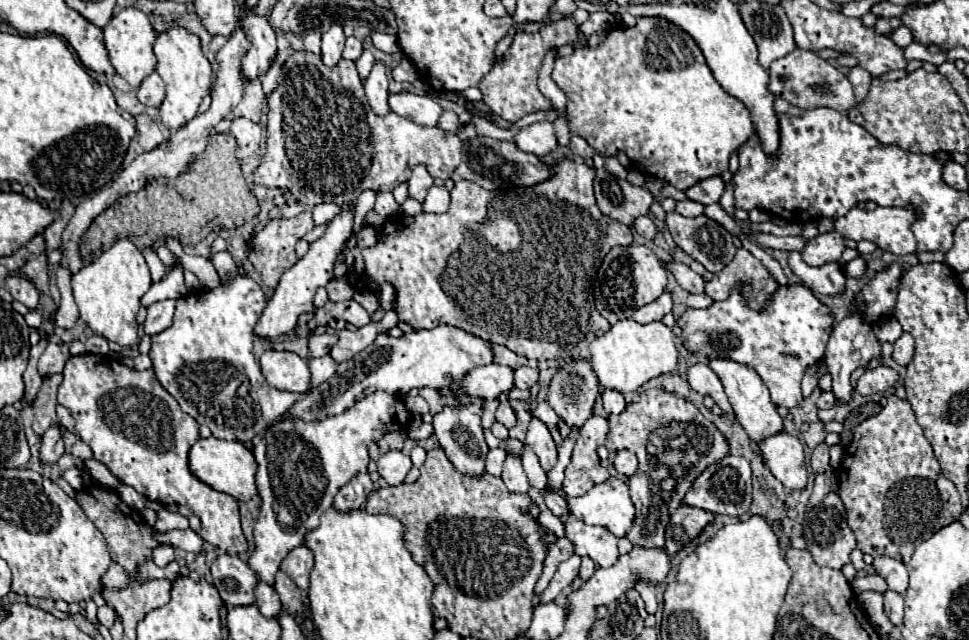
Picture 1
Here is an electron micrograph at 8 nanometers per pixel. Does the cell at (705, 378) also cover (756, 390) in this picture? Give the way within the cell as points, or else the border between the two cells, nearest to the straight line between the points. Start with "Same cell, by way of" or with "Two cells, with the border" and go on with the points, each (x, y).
Two cells, with the border (705, 360), (711, 367), (711, 370), (717, 374), (719, 380), (721, 380), (725, 394), (733, 409), (734, 419)

